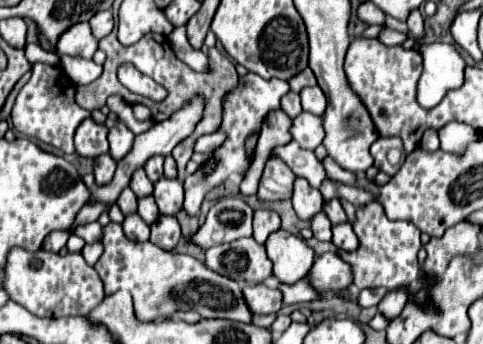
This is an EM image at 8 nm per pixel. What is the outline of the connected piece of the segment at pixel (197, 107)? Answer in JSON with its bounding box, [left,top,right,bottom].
[88,95,204,205]

